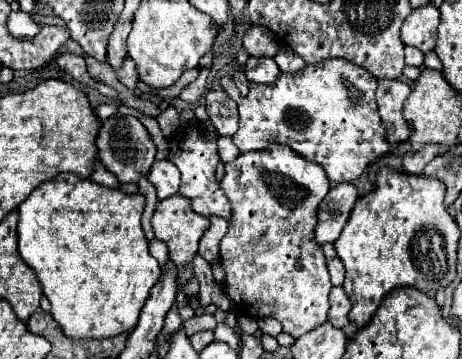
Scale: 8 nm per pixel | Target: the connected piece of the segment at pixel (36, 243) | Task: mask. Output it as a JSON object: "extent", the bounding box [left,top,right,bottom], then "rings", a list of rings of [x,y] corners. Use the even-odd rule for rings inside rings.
{"extent":[19,174,161,338],"rings":[[[57,174],[35,188],[19,206],[19,254],[37,274],[43,294],[51,302],[51,314],[71,338],[111,338],[133,330],[139,312],[149,298],[149,290],[161,276],[157,260],[149,252],[149,242],[141,228],[145,208],[143,194],[125,194],[117,188],[101,186],[75,174]]]}

